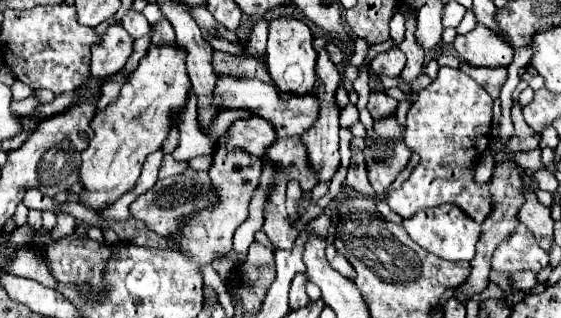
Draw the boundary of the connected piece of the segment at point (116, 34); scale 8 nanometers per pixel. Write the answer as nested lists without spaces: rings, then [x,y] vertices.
[[[118,24],[108,28],[108,32],[102,36],[102,44],[92,46],[92,78],[86,82],[88,88],[100,86],[100,80],[122,70],[126,60],[132,54],[134,38],[128,36],[128,32]]]

